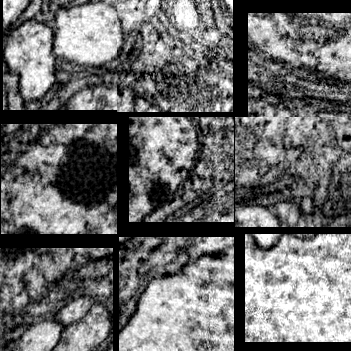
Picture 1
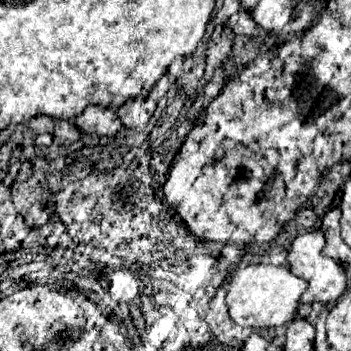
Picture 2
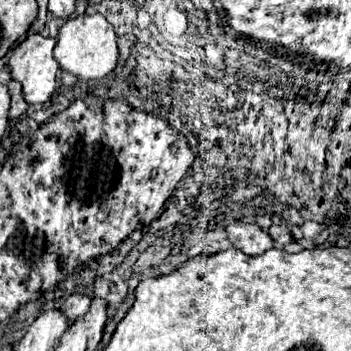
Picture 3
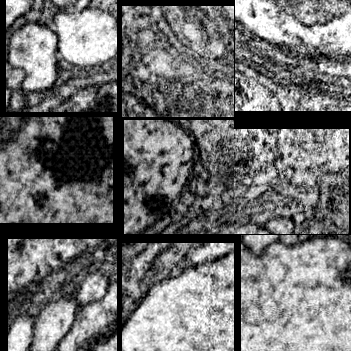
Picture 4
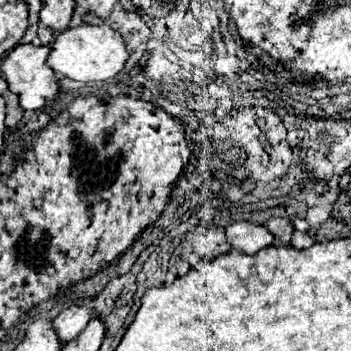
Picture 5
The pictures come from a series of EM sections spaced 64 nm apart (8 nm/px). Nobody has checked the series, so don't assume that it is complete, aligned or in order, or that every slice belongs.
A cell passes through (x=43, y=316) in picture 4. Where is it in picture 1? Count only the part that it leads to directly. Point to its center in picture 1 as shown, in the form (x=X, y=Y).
(x=34, y=348)

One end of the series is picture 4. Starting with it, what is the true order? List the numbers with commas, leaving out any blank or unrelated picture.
4, 1, 3, 5, 2

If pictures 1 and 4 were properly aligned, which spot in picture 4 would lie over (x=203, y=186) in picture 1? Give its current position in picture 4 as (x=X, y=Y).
(x=198, y=200)

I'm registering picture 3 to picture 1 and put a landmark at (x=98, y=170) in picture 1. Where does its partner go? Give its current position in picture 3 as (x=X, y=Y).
(x=95, y=168)

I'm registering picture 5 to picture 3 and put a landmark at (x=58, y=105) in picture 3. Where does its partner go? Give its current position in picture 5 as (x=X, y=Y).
(x=53, y=107)

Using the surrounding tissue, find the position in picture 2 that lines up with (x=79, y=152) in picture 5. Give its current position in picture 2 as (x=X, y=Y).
(x=269, y=188)

